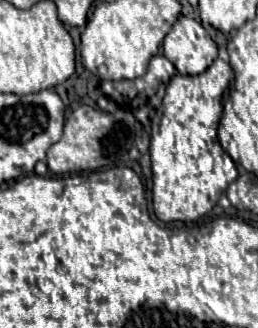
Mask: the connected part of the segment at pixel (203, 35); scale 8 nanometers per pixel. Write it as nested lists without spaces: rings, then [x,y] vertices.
[[[179,16],[163,40],[163,54],[179,74],[201,74],[217,58],[217,44],[201,22]]]

